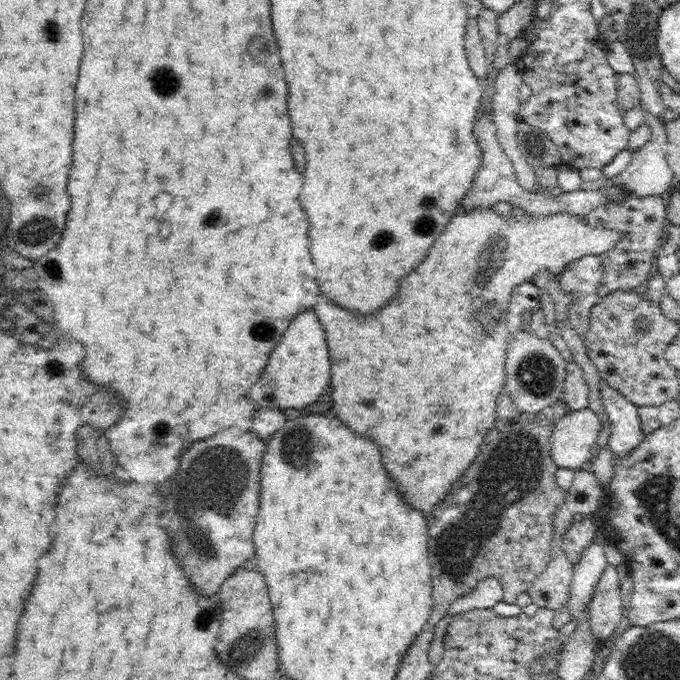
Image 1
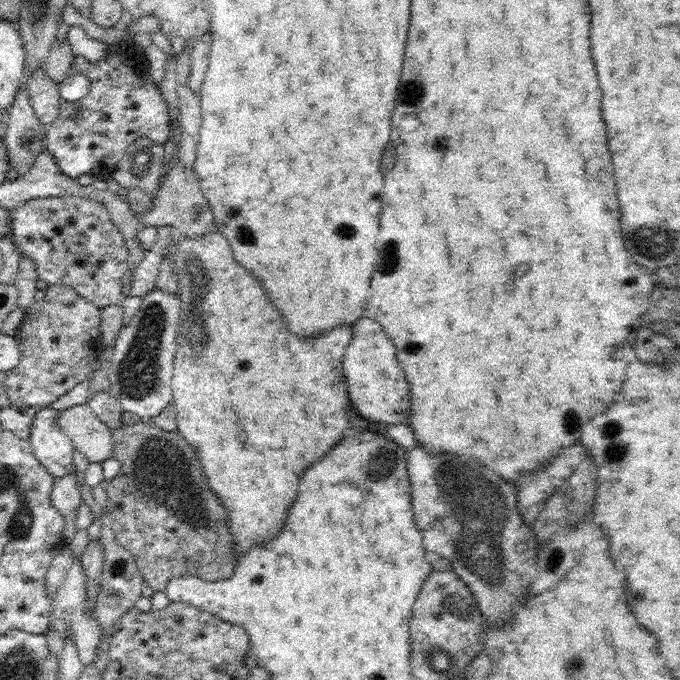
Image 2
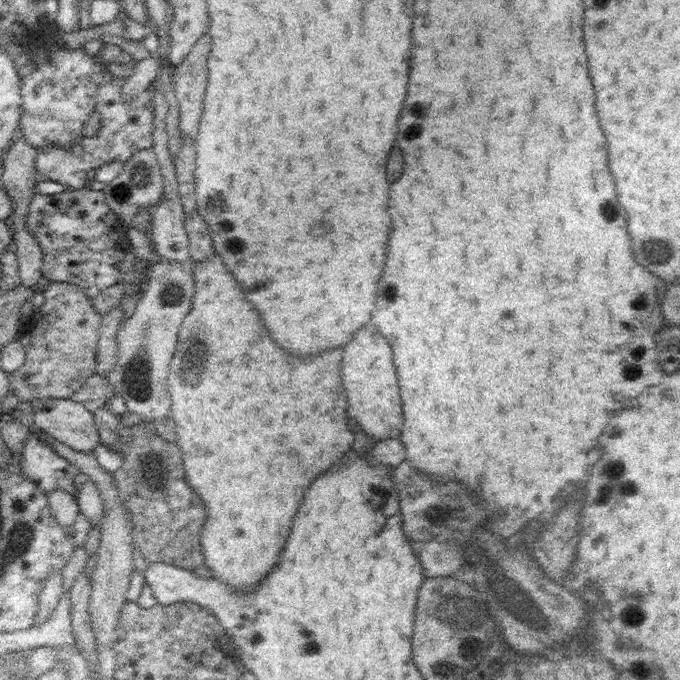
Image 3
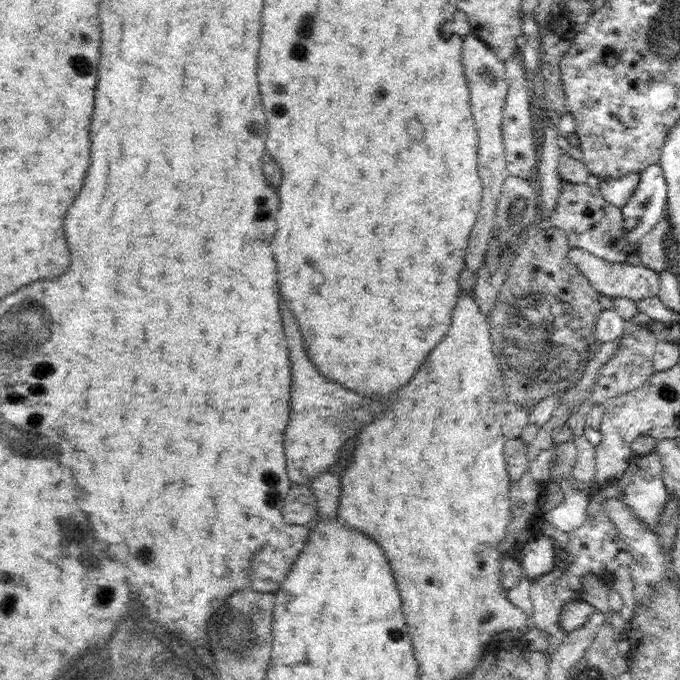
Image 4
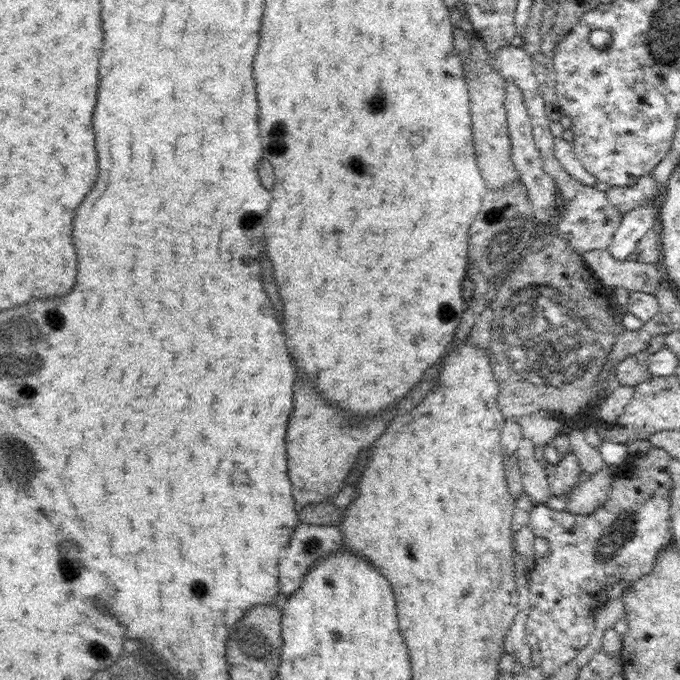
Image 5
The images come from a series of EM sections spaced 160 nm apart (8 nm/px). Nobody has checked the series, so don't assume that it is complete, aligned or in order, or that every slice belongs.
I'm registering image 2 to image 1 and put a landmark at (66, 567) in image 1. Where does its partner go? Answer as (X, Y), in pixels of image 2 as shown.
(613, 567)

